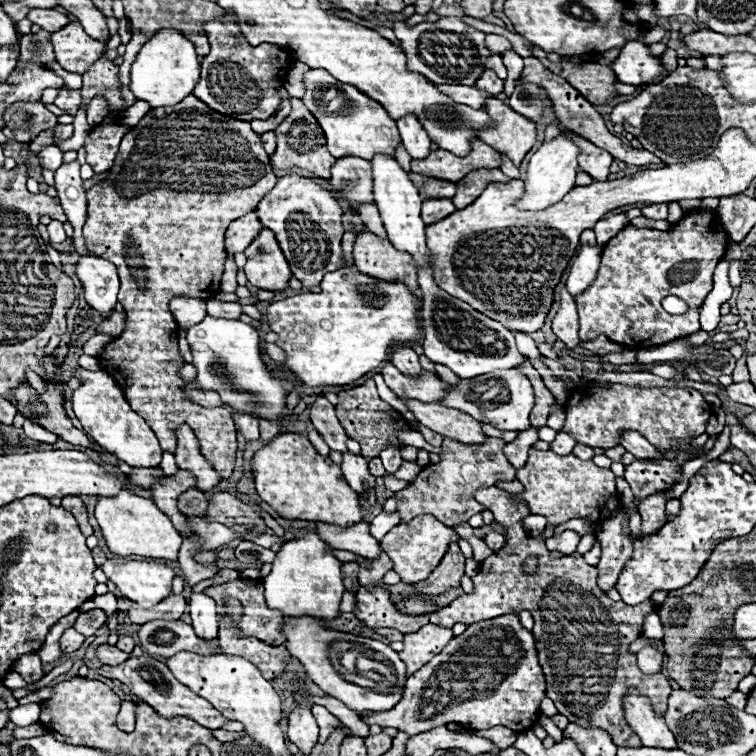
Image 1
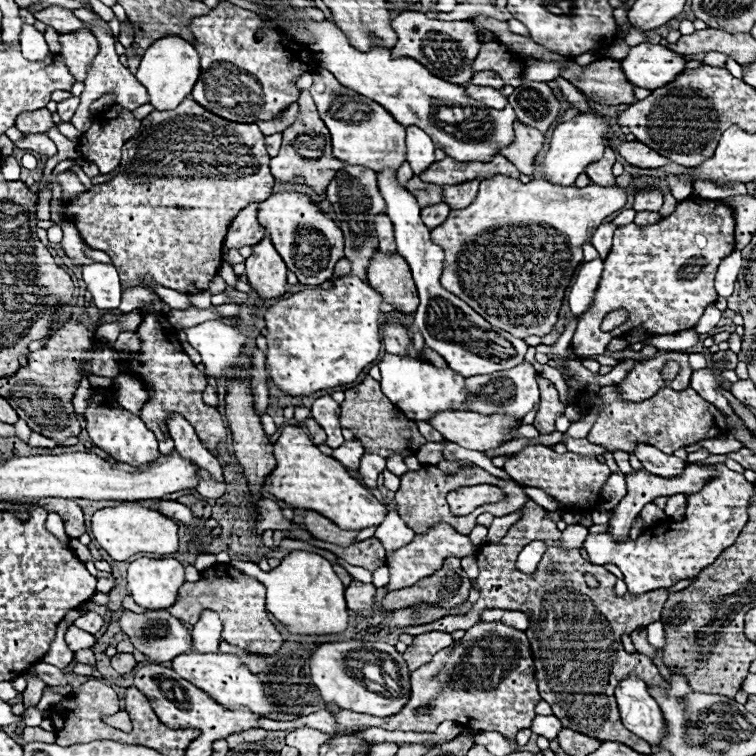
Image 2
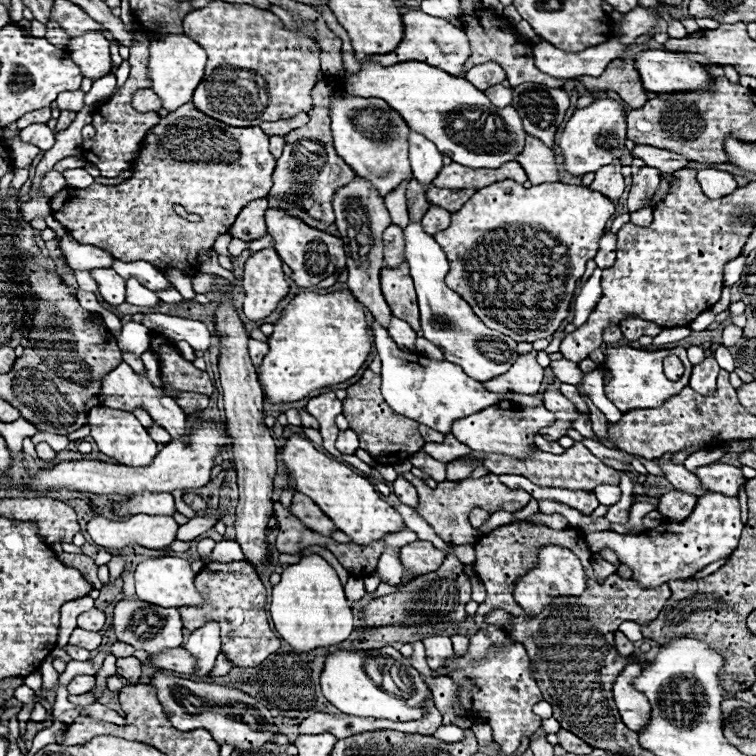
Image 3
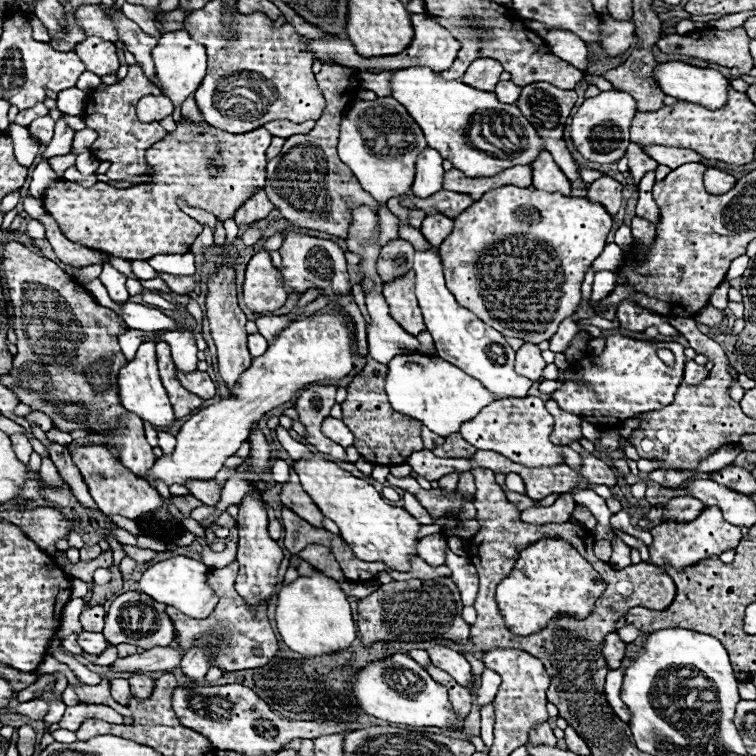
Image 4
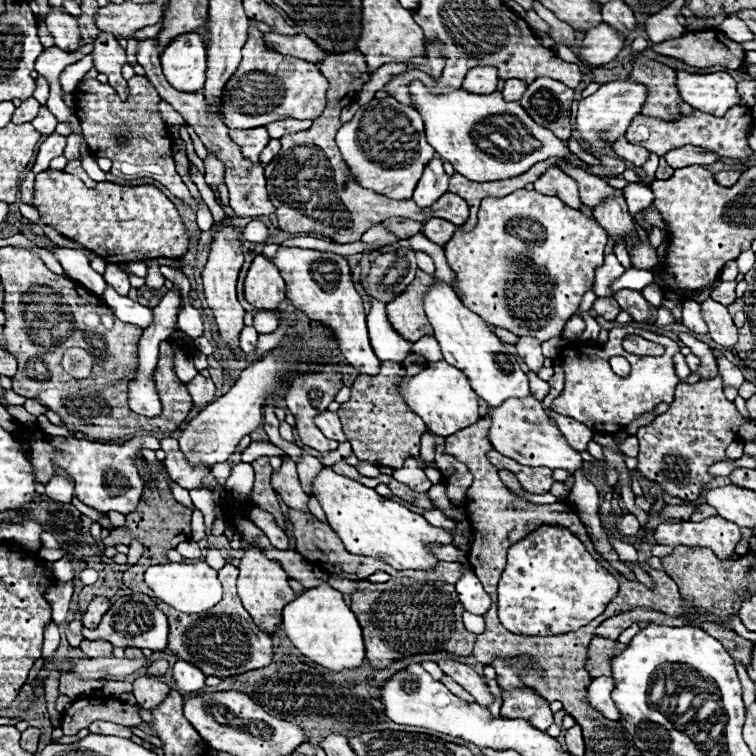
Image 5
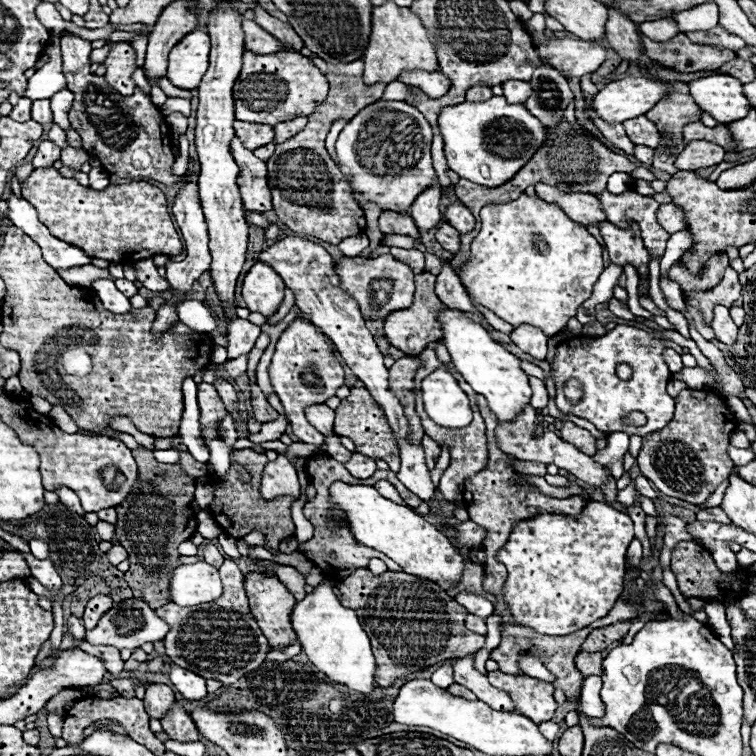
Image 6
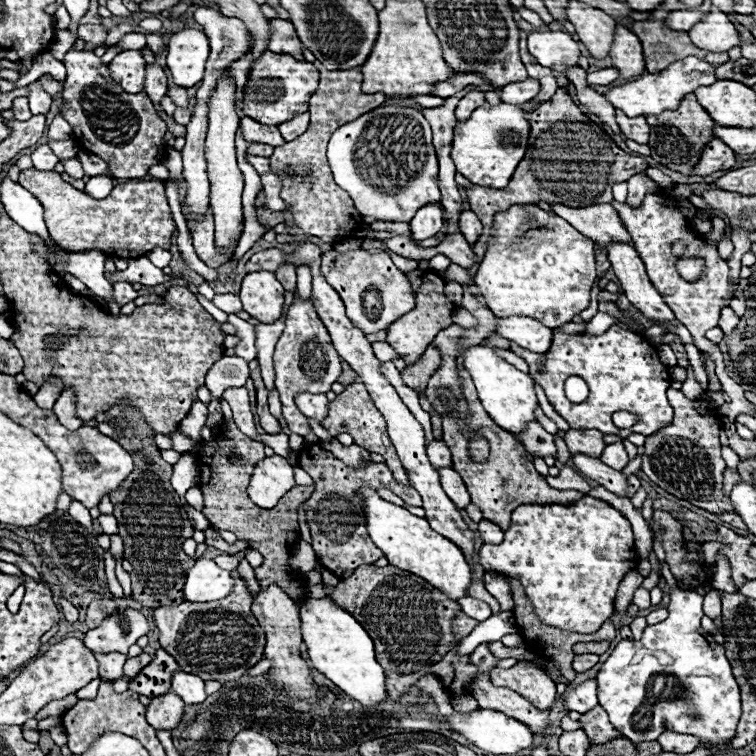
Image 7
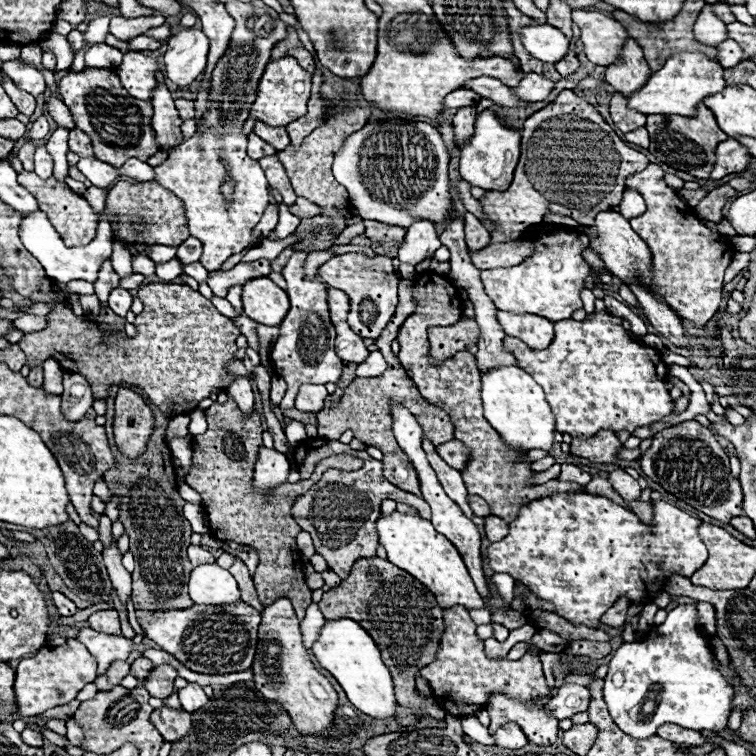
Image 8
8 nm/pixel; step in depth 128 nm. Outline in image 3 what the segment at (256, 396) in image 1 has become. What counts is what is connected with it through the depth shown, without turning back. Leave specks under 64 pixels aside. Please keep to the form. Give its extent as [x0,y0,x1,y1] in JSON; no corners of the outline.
[142,312,210,350]

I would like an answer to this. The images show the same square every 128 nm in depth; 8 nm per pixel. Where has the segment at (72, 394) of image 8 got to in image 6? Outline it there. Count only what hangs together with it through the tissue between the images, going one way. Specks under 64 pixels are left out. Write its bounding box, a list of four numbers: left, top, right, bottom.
[48,406,80,434]

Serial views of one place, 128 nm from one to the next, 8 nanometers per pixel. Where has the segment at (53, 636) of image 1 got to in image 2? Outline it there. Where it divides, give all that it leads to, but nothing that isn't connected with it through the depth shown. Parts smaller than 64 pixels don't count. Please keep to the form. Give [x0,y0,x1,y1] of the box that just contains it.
[42,622,72,668]

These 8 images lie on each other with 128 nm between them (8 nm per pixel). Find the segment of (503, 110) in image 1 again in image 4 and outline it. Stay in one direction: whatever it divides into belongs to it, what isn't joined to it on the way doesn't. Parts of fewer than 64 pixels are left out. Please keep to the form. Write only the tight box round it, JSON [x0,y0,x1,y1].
[532,150,572,196]

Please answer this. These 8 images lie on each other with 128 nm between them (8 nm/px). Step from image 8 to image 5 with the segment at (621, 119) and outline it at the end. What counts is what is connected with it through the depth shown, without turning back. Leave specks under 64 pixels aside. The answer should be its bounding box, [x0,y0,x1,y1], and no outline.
[626,106,754,160]

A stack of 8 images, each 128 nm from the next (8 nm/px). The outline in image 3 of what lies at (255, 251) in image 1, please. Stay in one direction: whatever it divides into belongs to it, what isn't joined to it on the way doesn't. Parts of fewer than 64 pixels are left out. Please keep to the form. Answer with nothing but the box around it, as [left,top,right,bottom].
[244,248,288,322]

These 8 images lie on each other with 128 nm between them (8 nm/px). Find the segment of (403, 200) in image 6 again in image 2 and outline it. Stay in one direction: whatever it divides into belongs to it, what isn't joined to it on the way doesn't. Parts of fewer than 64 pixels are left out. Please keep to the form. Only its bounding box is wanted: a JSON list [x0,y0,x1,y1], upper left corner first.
[310,68,406,174]

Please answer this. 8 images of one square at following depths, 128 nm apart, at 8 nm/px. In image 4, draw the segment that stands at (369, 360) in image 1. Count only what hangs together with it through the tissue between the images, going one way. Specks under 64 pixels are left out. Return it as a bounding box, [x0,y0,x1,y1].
[144,312,354,484]

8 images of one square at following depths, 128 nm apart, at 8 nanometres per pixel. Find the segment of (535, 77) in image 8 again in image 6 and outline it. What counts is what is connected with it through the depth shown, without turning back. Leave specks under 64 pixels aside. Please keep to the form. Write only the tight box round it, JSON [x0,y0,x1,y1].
[504,80,532,104]

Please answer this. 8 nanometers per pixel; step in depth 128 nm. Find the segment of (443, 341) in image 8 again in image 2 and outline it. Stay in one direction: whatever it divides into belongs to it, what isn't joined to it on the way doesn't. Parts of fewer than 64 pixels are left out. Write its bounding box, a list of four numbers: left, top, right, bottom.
[340,376,426,458]

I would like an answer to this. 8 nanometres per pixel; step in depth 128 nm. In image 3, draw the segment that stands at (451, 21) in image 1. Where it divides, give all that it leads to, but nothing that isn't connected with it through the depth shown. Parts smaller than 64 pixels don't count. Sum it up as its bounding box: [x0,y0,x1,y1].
[370,10,470,74]

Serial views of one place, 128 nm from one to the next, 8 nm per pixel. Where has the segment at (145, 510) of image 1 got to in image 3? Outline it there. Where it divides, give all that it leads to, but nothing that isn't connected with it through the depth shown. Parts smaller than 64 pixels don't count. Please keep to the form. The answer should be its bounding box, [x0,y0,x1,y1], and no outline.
[88,514,180,550]

